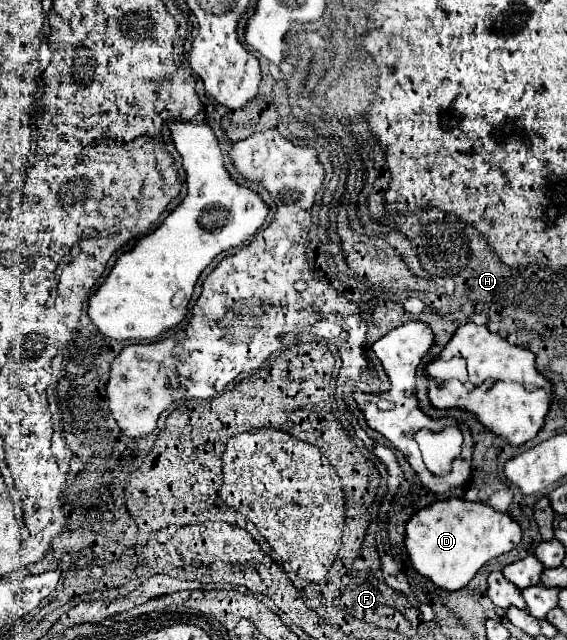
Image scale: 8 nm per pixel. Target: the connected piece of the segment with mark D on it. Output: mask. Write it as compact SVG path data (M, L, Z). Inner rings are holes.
M464 498L438 500L406 522L406 550L410 564L436 586L444 590L464 588L474 574L492 558L510 552L522 540L522 528L516 518L498 512L484 502Z

